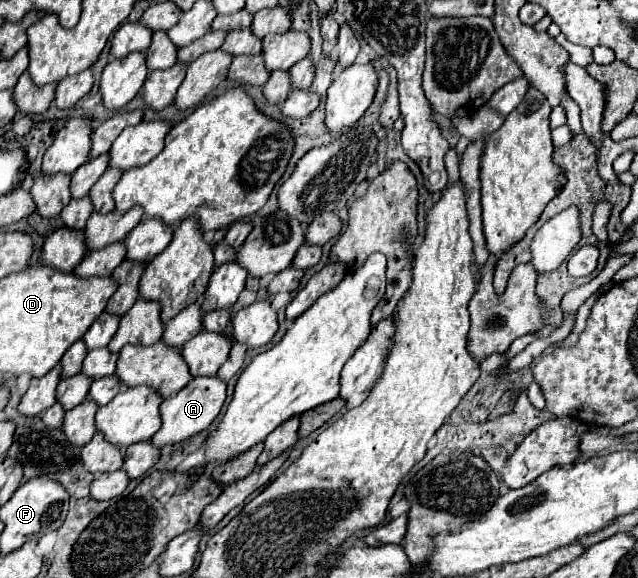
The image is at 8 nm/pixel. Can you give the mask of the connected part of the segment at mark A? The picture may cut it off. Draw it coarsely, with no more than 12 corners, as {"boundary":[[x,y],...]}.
{"boundary":[[193,378],[161,402],[155,448],[179,444],[221,412],[227,384]]}

